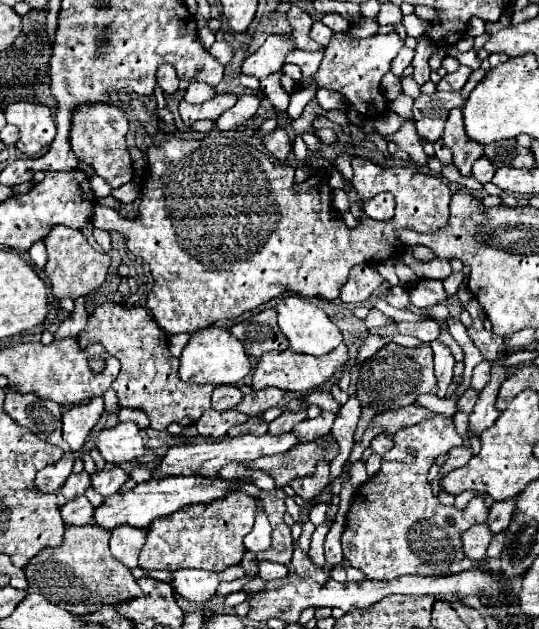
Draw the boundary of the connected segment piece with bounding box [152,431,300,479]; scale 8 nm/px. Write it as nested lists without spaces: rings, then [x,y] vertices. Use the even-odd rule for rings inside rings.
[[[284,433],[284,435],[240,435],[240,437],[224,437],[220,441],[210,441],[210,439],[202,439],[202,437],[194,437],[194,439],[186,439],[184,445],[174,445],[170,447],[170,451],[166,453],[166,457],[162,461],[156,463],[156,467],[152,469],[152,479],[162,479],[168,475],[204,475],[204,477],[216,477],[218,469],[224,467],[230,461],[248,461],[248,459],[256,459],[262,455],[274,455],[274,453],[284,453],[288,449],[292,449],[294,445],[300,443],[300,437],[296,433]]]

